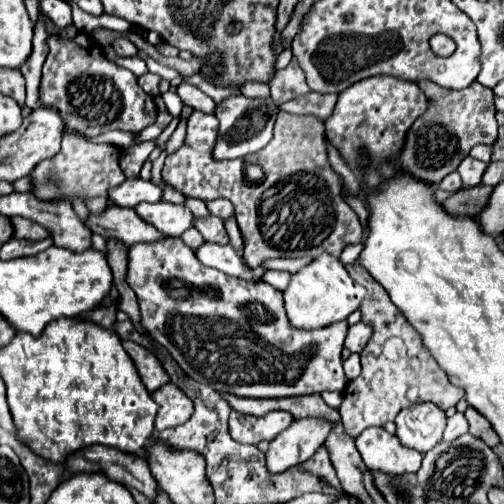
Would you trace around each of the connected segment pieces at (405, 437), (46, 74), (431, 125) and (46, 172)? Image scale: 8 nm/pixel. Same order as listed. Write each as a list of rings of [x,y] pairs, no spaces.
[[[424,402],[412,408],[404,408],[394,422],[400,444],[424,454],[440,442],[446,414],[440,412],[440,408],[436,408],[434,404]]]
[[[48,18],[44,20],[50,32],[50,54],[42,66],[40,100],[46,106],[58,108],[70,130],[84,136],[98,136],[110,130],[140,132],[156,120],[152,96],[138,86],[130,70],[108,62],[100,46],[74,26],[60,30]]]
[[[422,80],[420,88],[428,96],[428,112],[424,112],[424,116],[420,116],[408,130],[398,166],[412,178],[438,186],[444,176],[458,168],[476,144],[492,144],[496,140],[498,124],[494,118],[494,92],[478,82],[472,82],[464,90],[446,90],[430,80]]]
[[[66,134],[62,138],[62,150],[54,158],[48,158],[34,168],[32,194],[40,196],[42,200],[60,200],[62,196],[68,196],[68,200],[76,196],[108,198],[108,188],[126,180],[118,162],[120,162],[120,148],[112,144],[92,144],[78,134]]]

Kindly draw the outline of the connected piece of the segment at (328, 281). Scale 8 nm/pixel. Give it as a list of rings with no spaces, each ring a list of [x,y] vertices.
[[[318,256],[300,272],[292,274],[290,286],[284,290],[284,308],[292,328],[316,330],[346,320],[354,310],[360,308],[364,298],[364,288],[348,276],[344,264],[336,256]]]

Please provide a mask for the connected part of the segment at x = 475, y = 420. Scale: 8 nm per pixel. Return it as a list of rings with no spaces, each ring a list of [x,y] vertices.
[[[468,406],[468,410],[464,412],[464,416],[466,416],[468,426],[470,426],[470,428],[468,428],[468,434],[472,434],[472,436],[484,440],[490,448],[496,446],[496,444],[500,444],[498,436],[492,432],[492,426],[488,424],[488,420],[484,420],[484,416],[480,416],[480,414],[478,414],[476,410],[472,410],[470,406]]]

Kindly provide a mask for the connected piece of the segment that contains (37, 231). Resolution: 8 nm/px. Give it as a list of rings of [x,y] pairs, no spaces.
[[[12,218],[12,224],[14,224],[14,238],[24,238],[24,240],[44,240],[50,236],[50,232],[36,224],[34,220],[28,220],[28,218]]]

